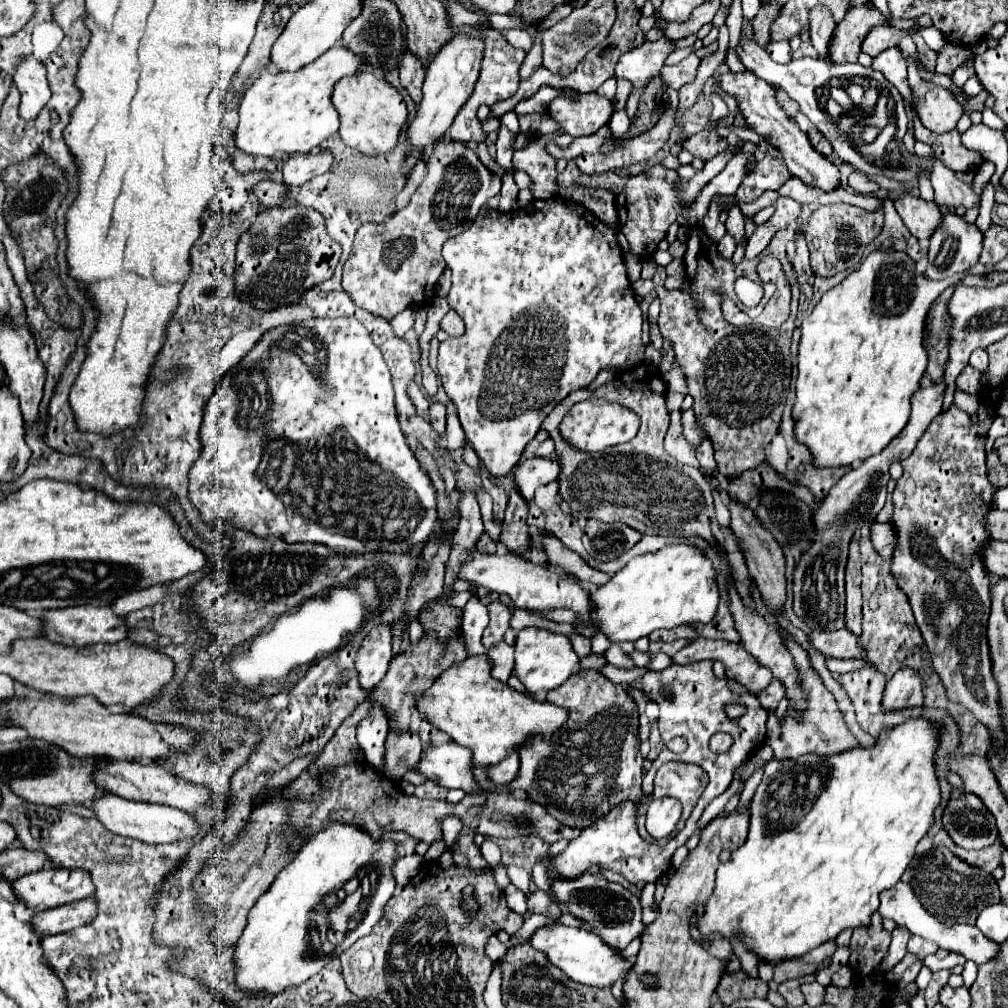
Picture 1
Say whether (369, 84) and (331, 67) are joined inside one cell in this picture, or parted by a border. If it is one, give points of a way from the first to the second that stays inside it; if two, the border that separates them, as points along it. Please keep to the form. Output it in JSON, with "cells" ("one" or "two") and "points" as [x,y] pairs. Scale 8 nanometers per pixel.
{"cells":"two","points":[[338,134],[340,117],[332,102],[332,92],[334,92],[335,85],[346,76],[357,76],[364,68],[368,68]]}

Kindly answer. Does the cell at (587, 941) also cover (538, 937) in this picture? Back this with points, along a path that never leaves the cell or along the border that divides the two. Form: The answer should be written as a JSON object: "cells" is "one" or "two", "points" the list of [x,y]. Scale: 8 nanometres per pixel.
{"cells":"one","points":[[542,935]]}

